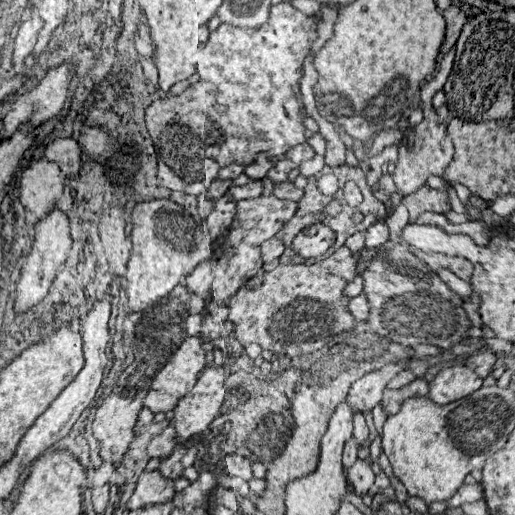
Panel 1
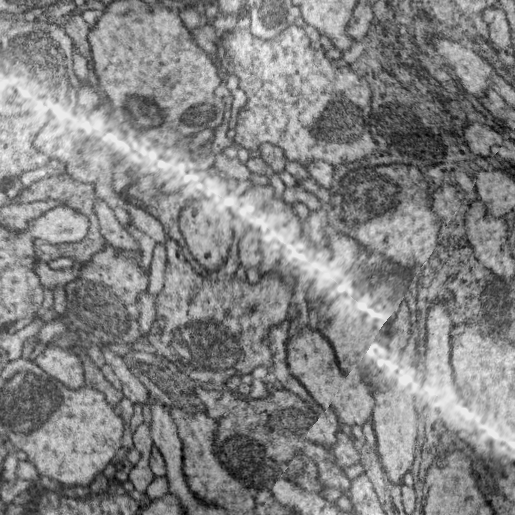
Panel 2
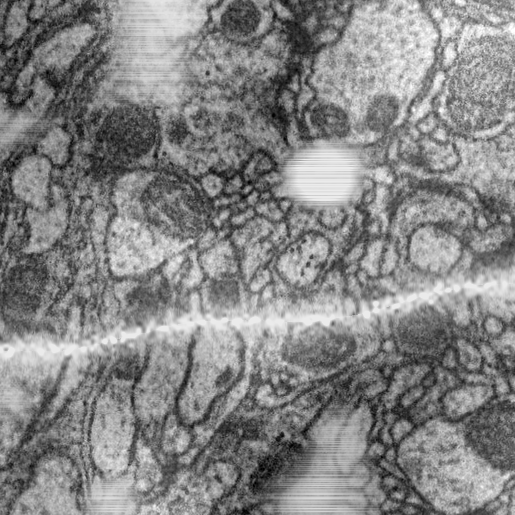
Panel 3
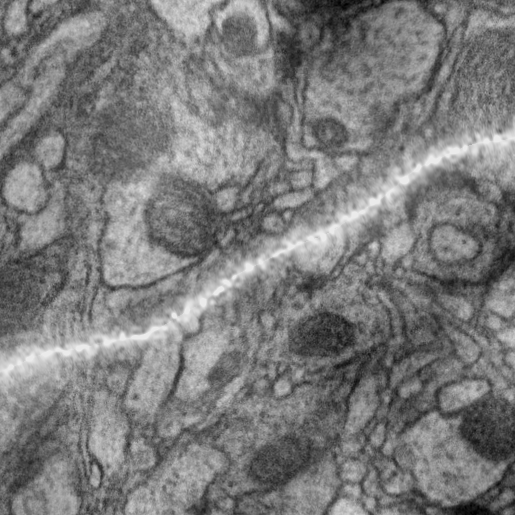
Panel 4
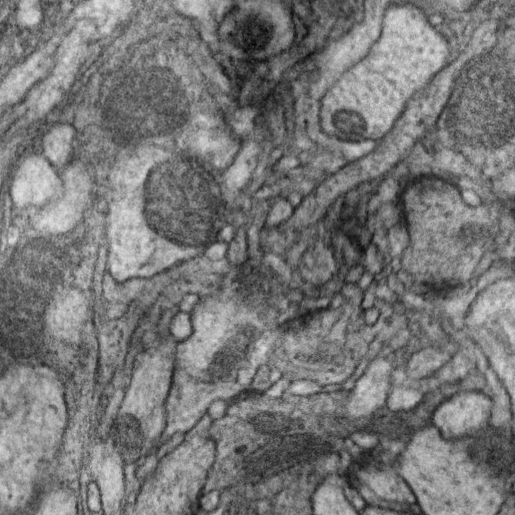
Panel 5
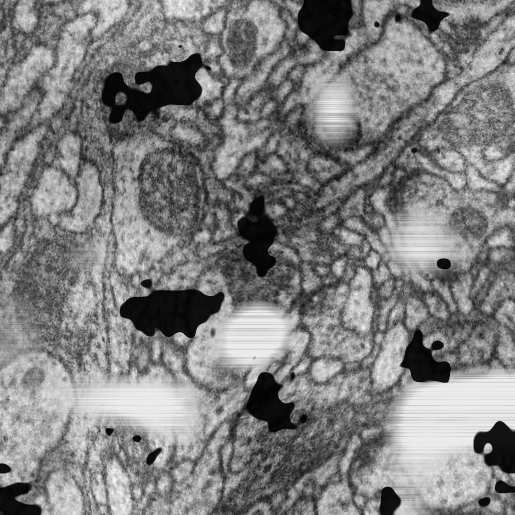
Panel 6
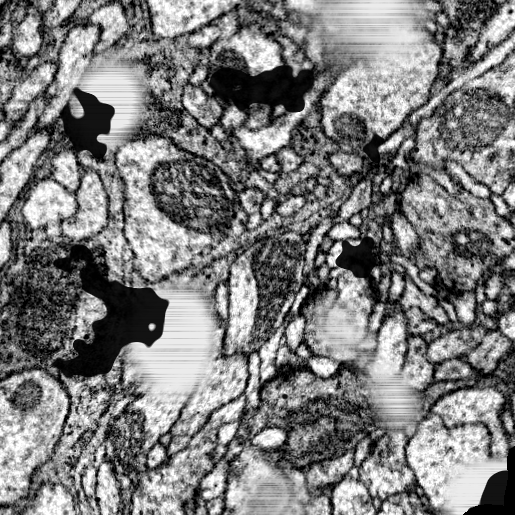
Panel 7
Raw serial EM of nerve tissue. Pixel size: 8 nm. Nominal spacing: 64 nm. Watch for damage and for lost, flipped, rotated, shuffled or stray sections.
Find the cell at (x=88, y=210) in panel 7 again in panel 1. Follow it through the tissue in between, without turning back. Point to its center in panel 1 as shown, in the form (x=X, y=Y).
(x=52, y=242)

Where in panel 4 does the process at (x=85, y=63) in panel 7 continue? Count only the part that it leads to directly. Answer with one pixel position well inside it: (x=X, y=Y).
(x=51, y=75)

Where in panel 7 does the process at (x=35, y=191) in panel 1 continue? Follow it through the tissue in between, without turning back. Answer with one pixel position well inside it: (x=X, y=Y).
(x=49, y=203)

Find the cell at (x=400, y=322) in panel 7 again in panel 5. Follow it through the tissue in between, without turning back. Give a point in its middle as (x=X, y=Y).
(x=371, y=387)

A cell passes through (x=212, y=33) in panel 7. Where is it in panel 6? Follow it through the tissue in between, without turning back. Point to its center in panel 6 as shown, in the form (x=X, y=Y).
(x=214, y=25)

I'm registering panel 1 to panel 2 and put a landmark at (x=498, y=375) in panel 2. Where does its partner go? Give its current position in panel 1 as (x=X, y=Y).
(x=31, y=383)

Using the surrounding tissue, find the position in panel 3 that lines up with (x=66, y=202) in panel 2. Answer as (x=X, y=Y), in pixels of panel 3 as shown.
(x=423, y=222)

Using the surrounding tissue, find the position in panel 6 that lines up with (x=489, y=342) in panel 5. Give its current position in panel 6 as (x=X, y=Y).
(x=496, y=333)

